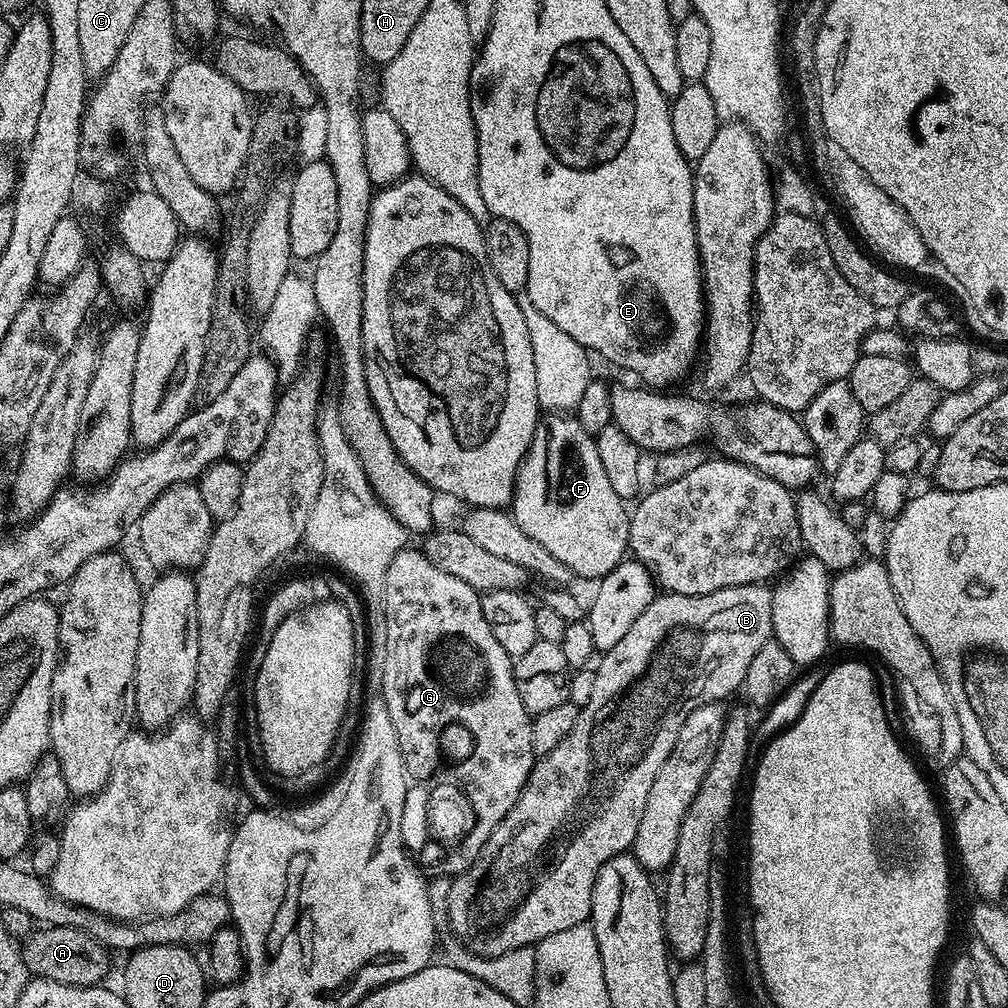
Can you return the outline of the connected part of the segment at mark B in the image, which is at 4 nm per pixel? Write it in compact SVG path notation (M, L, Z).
M743 584L733 588L714 590L714 594L698 594L687 596L686 594L657 595L656 599L638 614L634 626L626 630L626 635L615 645L614 650L603 653L595 665L594 688L591 691L590 700L586 705L580 706L578 722L574 722L574 730L550 750L550 754L539 757L532 765L532 773L524 787L524 793L514 802L510 814L502 818L502 822L490 834L486 846L482 846L480 857L464 872L459 873L452 881L450 890L450 921L456 928L464 928L462 943L474 954L479 956L501 956L510 950L535 946L541 940L550 938L550 934L558 934L558 930L570 930L570 926L578 926L585 923L592 914L592 895L594 894L594 882L598 878L598 870L610 858L625 855L631 849L634 838L638 834L638 822L642 822L642 810L646 810L646 797L650 795L650 786L654 786L654 778L658 778L658 770L662 770L662 762L670 758L670 750L674 750L674 742L678 742L678 730L682 730L682 722L690 718L694 710L698 710L703 704L727 701L731 692L739 693L744 687L746 670L750 670L750 661L754 654L762 650L767 640L773 639L771 620L771 587L764 584Z

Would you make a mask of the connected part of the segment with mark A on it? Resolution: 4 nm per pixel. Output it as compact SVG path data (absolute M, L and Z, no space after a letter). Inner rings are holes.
M70 926L41 927L23 941L20 956L33 977L62 982L74 987L99 985L110 966L107 947L86 934L81 928Z

